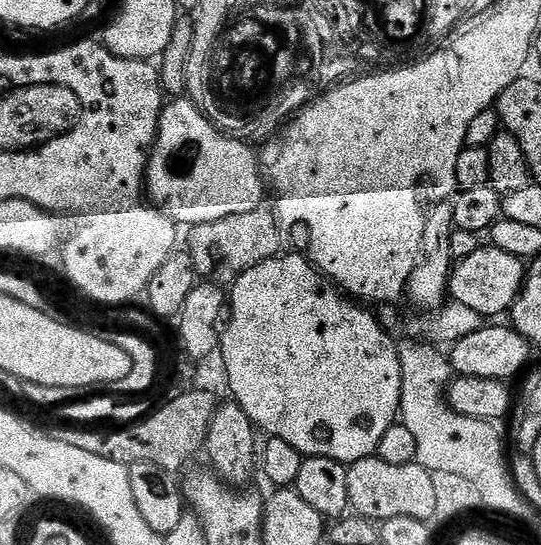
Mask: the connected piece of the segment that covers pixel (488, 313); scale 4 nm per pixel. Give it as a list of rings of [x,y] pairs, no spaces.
[[[484,244],[469,259],[458,262],[451,270],[451,283],[449,286],[449,297],[454,304],[469,307],[471,313],[479,314],[483,319],[495,319],[498,313],[506,314],[515,300],[523,292],[523,282],[525,280],[525,263],[520,257],[508,255],[506,251],[501,251],[495,245]]]

